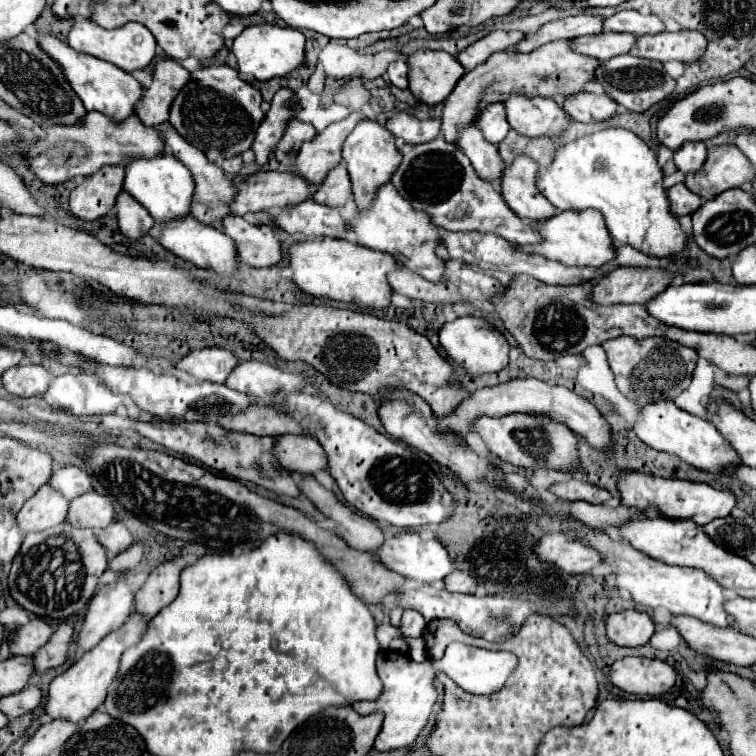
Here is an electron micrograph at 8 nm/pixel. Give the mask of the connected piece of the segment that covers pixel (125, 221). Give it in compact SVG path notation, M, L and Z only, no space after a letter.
M123 191L117 197L117 219L119 219L121 233L133 241L147 235L151 231L151 227L155 225L149 211L127 191Z

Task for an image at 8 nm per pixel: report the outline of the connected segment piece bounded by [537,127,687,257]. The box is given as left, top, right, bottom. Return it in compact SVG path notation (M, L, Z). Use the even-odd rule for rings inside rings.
M609 127L563 145L555 153L555 161L541 169L537 185L559 211L601 211L617 245L631 245L651 257L669 257L685 251L687 233L671 211L663 177L655 151L641 137L621 127Z

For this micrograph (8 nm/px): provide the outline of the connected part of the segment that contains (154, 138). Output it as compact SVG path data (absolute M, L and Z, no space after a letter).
M91 111L79 125L47 127L47 137L37 141L27 161L31 171L41 177L41 181L63 183L73 177L87 177L97 173L105 165L125 163L129 157L157 157L157 153L165 153L161 133L153 127L145 127L135 115L117 125L105 115Z

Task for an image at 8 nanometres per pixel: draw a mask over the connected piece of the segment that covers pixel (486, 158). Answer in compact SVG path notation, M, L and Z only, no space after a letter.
M465 125L459 129L459 147L469 157L479 177L485 177L485 181L491 183L499 183L503 159L497 151L497 145L485 141L475 125Z

